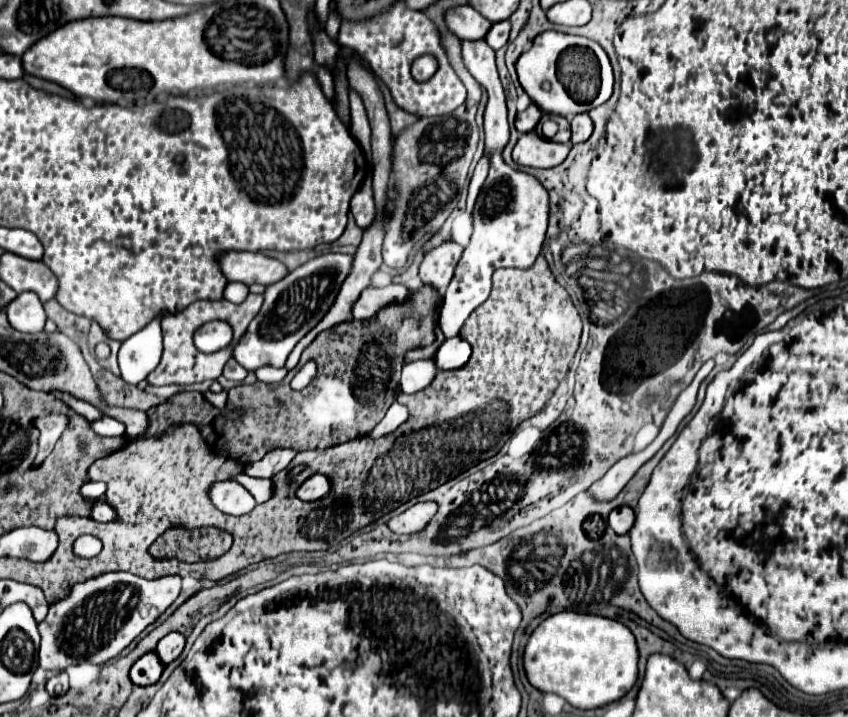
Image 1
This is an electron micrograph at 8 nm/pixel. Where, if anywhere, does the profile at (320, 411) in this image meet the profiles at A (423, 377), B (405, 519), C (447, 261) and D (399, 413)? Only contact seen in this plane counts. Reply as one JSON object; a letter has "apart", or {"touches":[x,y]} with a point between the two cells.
{"A":{"touches":[400,374]},"B":"apart","C":{"touches":[432,287]},"D":{"touches":[382,418]}}

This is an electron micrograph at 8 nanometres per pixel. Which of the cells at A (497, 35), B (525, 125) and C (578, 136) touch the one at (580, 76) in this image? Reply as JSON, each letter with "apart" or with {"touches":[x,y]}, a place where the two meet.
{"A":"apart","B":{"touches":[537,107]},"C":{"touches":[578,114]}}

